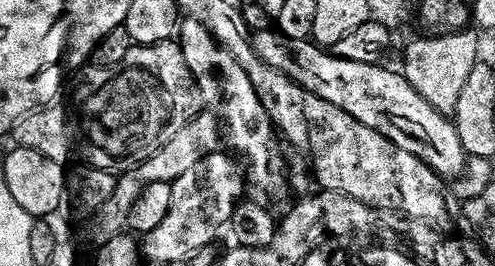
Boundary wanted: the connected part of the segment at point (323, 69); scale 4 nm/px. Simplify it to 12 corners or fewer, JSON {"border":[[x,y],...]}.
{"border":[[276,28],[253,51],[442,179],[459,132],[385,64],[340,58]]}

